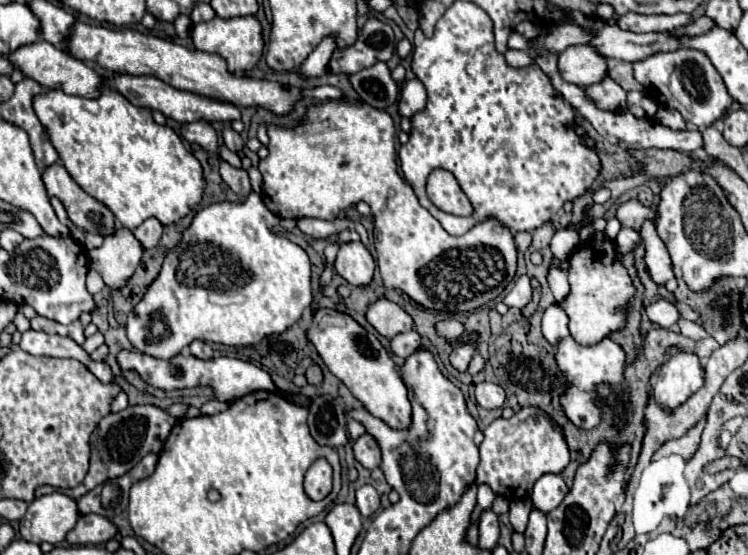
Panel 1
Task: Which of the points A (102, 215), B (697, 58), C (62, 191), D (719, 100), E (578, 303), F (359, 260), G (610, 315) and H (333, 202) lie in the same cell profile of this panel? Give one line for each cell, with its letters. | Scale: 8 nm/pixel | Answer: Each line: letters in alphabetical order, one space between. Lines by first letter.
A C
B D
E G
F
H

